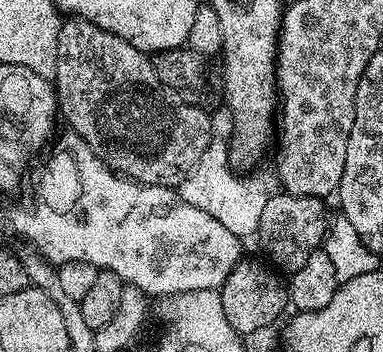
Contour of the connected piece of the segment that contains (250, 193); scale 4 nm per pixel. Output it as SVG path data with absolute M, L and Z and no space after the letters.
M211 139L210 145L200 154L200 162L184 178L180 186L180 199L218 217L221 224L239 226L247 224L250 230L257 229L260 214L264 210L267 189L262 189L258 180L249 180L246 176L237 176L235 165L230 163L230 149L227 141Z

